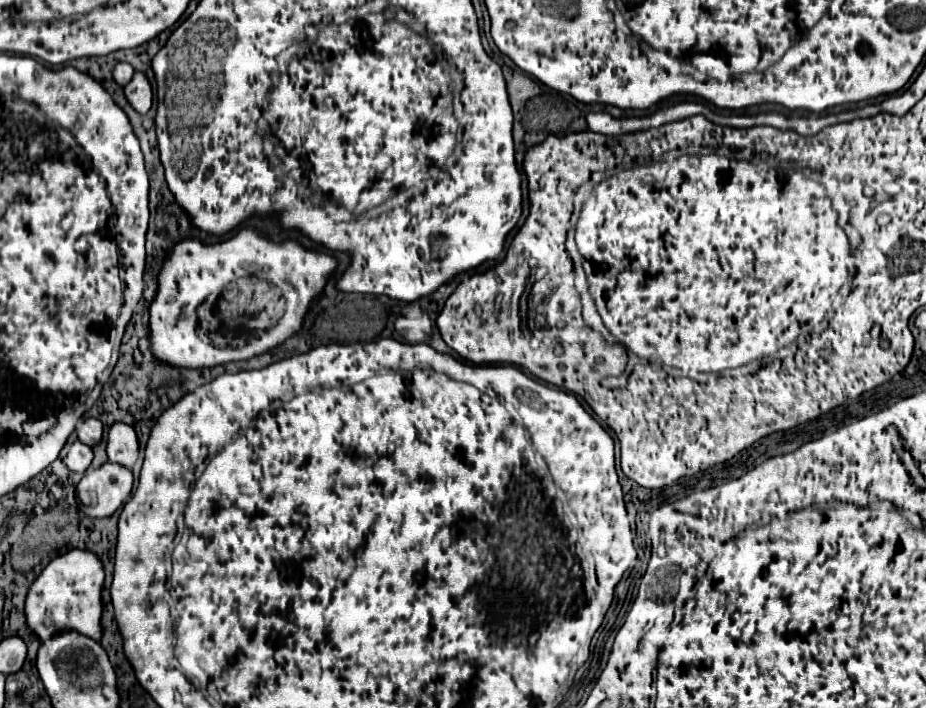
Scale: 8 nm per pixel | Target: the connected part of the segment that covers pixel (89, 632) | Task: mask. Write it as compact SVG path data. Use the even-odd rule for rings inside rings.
M75 548L53 558L29 588L29 594L25 600L27 624L41 640L49 640L53 632L63 628L71 628L83 636L99 640L103 578L105 578L103 566L99 558L91 552Z

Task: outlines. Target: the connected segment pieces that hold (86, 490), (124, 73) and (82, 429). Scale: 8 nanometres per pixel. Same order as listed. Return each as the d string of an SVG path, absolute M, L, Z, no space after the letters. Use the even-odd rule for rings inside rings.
M105 462L97 470L87 470L77 484L77 502L83 514L107 518L127 504L133 490L133 474L123 466Z
M117 64L115 68L113 68L113 78L115 78L115 82L119 84L119 86L125 86L131 78L133 78L133 66L131 64Z
M87 418L77 424L79 440L91 448L101 442L101 434L103 434L103 424L97 418Z

